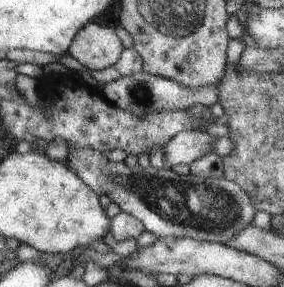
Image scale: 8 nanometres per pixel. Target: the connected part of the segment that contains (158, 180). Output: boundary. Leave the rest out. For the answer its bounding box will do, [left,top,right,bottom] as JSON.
[44,139,257,246]

